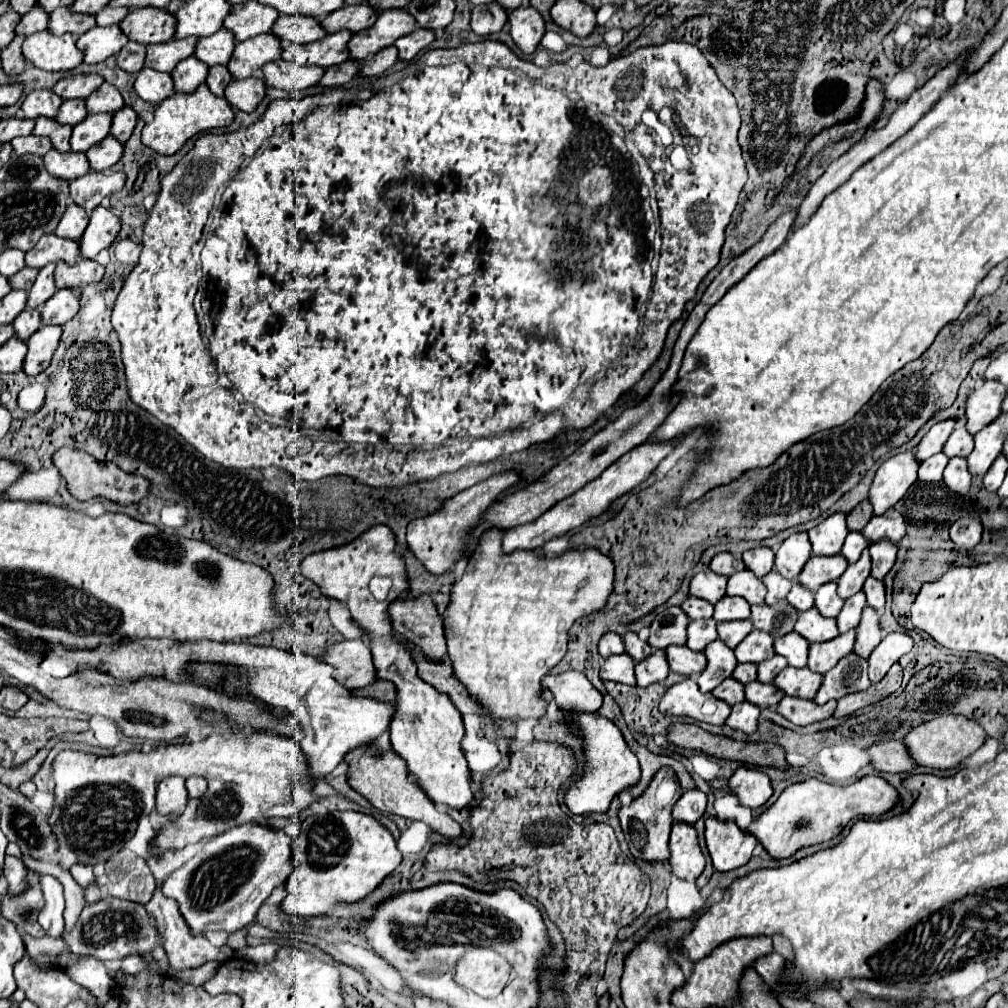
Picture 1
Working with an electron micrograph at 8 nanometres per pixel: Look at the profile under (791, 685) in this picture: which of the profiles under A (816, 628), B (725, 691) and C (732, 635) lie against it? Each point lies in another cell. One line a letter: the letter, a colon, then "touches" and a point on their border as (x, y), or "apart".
A: apart
B: apart
C: apart

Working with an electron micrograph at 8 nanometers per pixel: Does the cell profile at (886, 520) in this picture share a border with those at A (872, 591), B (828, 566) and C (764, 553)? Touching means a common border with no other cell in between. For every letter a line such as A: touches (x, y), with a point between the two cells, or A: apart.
A: apart
B: apart
C: apart

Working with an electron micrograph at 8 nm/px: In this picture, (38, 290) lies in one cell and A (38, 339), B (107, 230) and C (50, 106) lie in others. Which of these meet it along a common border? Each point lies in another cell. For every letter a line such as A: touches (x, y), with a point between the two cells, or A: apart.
A: apart
B: apart
C: apart

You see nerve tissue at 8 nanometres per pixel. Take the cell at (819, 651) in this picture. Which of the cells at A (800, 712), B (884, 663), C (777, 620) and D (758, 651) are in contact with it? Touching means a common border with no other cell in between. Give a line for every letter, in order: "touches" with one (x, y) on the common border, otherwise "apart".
A: apart
B: apart
C: apart
D: apart

